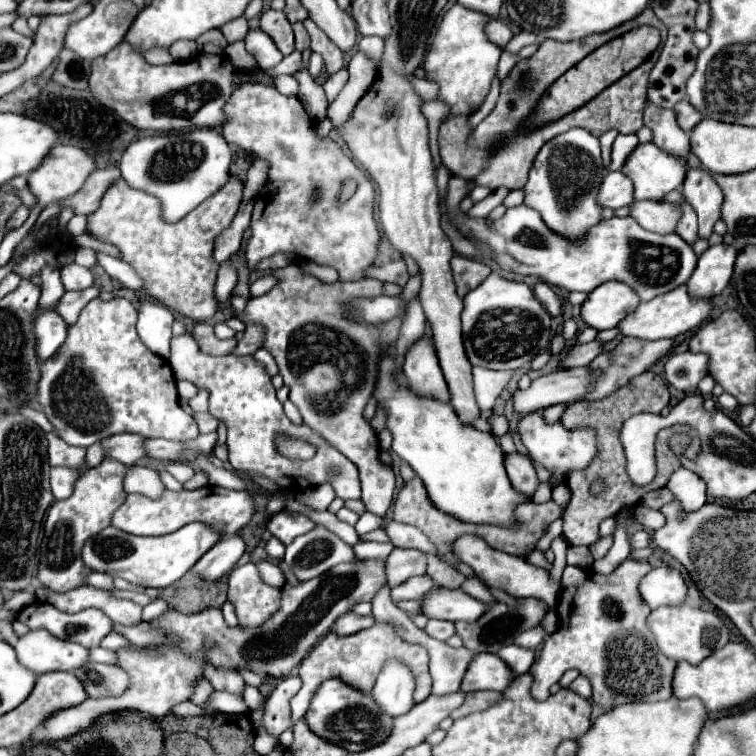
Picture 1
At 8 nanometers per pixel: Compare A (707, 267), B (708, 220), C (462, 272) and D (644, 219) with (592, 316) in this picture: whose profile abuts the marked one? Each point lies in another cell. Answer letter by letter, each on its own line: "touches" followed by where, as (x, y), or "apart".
A: apart
B: apart
C: apart
D: apart

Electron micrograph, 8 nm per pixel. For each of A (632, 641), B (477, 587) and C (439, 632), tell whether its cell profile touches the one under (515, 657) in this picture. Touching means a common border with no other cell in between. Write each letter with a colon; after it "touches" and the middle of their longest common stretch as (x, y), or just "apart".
A: touches (533, 662)
B: apart
C: apart

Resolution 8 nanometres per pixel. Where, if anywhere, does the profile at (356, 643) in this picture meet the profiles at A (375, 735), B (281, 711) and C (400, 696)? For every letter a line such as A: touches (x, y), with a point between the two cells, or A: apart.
A: touches (344, 682)
B: touches (294, 695)
C: touches (409, 669)

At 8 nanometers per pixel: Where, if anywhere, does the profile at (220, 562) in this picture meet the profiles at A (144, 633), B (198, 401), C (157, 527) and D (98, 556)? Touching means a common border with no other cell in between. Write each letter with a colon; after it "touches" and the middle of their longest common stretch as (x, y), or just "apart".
A: apart
B: apart
C: touches (230, 535)
D: touches (205, 552)

